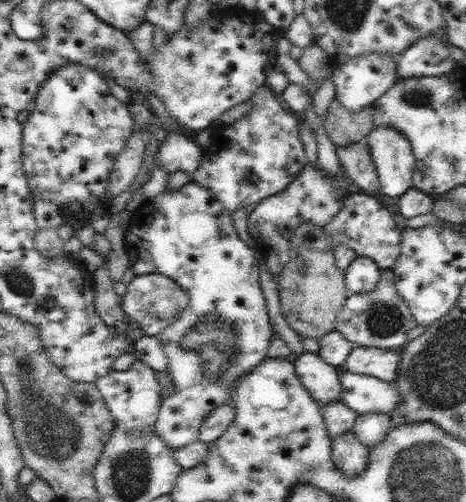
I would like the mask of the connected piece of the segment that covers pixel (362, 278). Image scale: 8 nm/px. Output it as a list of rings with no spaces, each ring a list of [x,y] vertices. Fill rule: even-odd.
[[[356,256],[346,268],[345,284],[349,294],[370,293],[376,289],[381,278],[381,269],[368,256]]]

